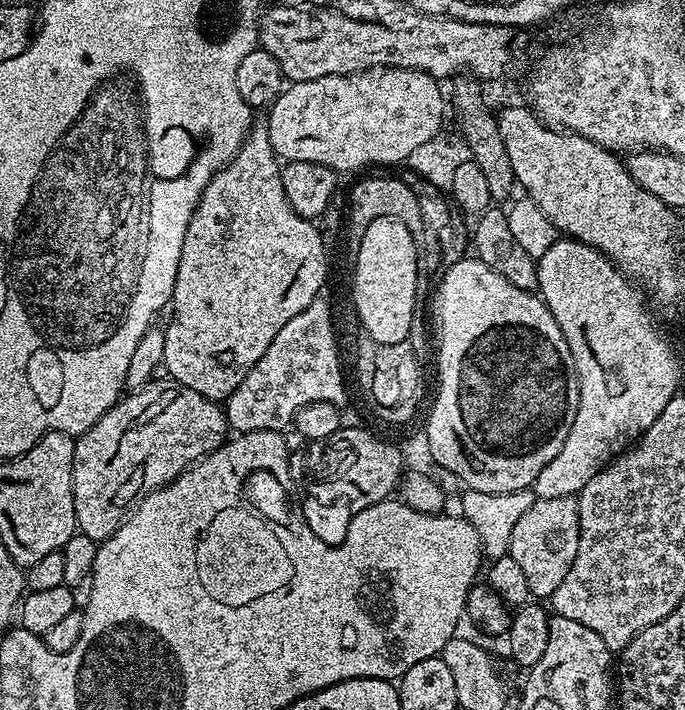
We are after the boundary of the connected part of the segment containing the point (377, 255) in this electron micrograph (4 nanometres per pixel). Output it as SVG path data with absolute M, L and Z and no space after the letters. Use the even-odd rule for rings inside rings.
M378 217L362 237L361 248L354 256L356 277L352 280L352 300L356 303L356 316L364 327L363 335L374 342L393 344L409 339L411 315L415 308L415 282L418 279L416 248L410 230L394 217Z

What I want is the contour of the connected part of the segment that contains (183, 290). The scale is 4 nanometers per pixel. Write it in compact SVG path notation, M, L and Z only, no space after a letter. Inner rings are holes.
M253 127L248 137L244 139L240 153L225 168L220 169L216 177L208 183L190 218L190 226L186 226L186 238L182 242L178 278L170 301L172 325L164 328L166 350L163 367L166 372L168 368L167 375L171 379L177 380L182 386L190 386L190 390L198 390L198 394L217 402L227 401L229 394L238 390L238 386L242 386L242 378L246 378L246 374L250 374L258 358L262 358L262 354L270 350L270 342L274 342L278 330L282 330L282 326L286 326L286 322L290 322L294 314L302 314L302 310L306 310L306 306L310 306L310 302L314 302L321 295L320 287L323 286L324 279L328 276L328 256L324 253L324 240L320 237L319 230L316 229L317 225L311 220L294 214L290 202L286 202L286 190L282 190L282 178L280 177L281 167L282 164L276 151L270 146L270 134L267 127Z

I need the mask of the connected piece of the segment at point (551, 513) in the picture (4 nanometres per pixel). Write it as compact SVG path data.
M575 495L537 498L534 506L522 514L522 519L514 525L508 555L518 562L522 574L526 574L528 591L533 597L551 598L554 590L562 586L562 578L570 574L574 554L578 554L579 537L580 505Z

